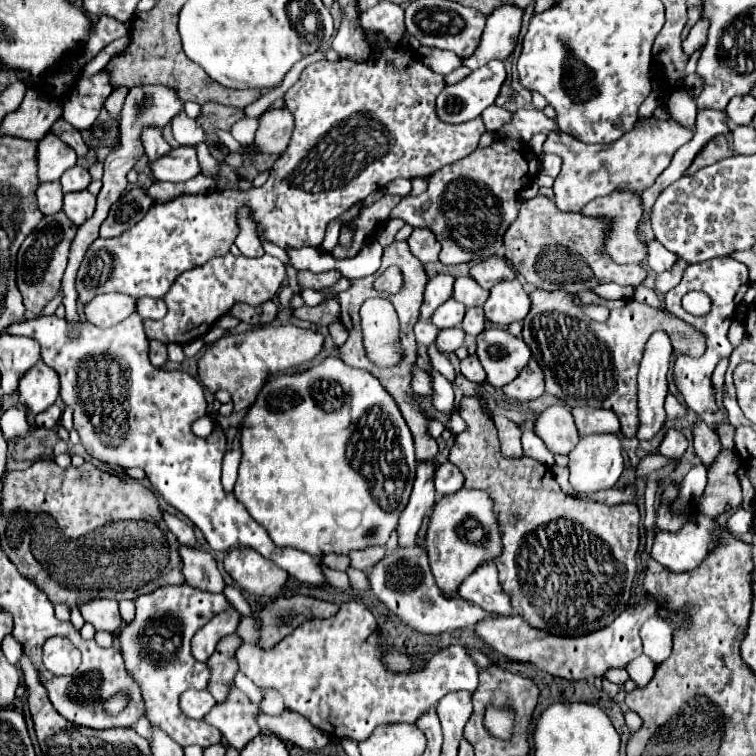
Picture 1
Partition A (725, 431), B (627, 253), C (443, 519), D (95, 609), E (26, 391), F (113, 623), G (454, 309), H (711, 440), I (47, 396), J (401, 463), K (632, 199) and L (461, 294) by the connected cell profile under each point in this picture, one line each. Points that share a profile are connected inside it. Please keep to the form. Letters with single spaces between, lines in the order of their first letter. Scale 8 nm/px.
A
B K
C
D F
E I
G
H
J
L

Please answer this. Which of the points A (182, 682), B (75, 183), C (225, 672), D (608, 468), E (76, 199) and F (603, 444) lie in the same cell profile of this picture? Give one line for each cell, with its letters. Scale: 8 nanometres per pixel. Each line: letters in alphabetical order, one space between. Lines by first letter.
A
B
C
D F
E

